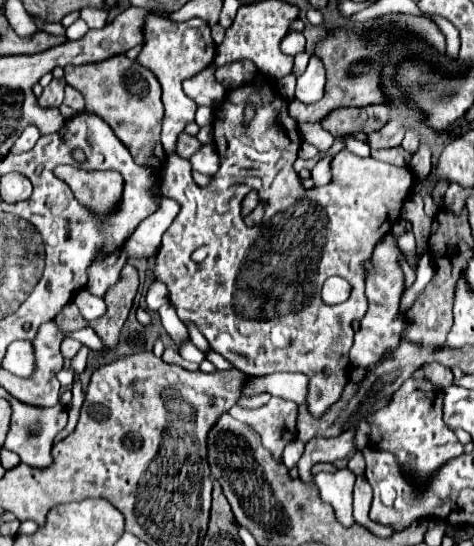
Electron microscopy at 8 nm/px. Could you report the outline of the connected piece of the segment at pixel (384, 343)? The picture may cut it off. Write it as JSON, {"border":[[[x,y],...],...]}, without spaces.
{"border":[[[385,235],[375,251],[373,251],[373,273],[369,273],[365,282],[365,294],[368,300],[367,313],[361,321],[359,331],[355,333],[355,343],[351,347],[351,365],[359,365],[359,367],[369,367],[375,365],[385,353],[389,353],[393,347],[399,345],[399,339],[403,337],[403,321],[405,317],[399,317],[399,301],[401,301],[401,293],[403,293],[403,273],[399,267],[401,253],[395,245],[395,239],[391,235]]]}

